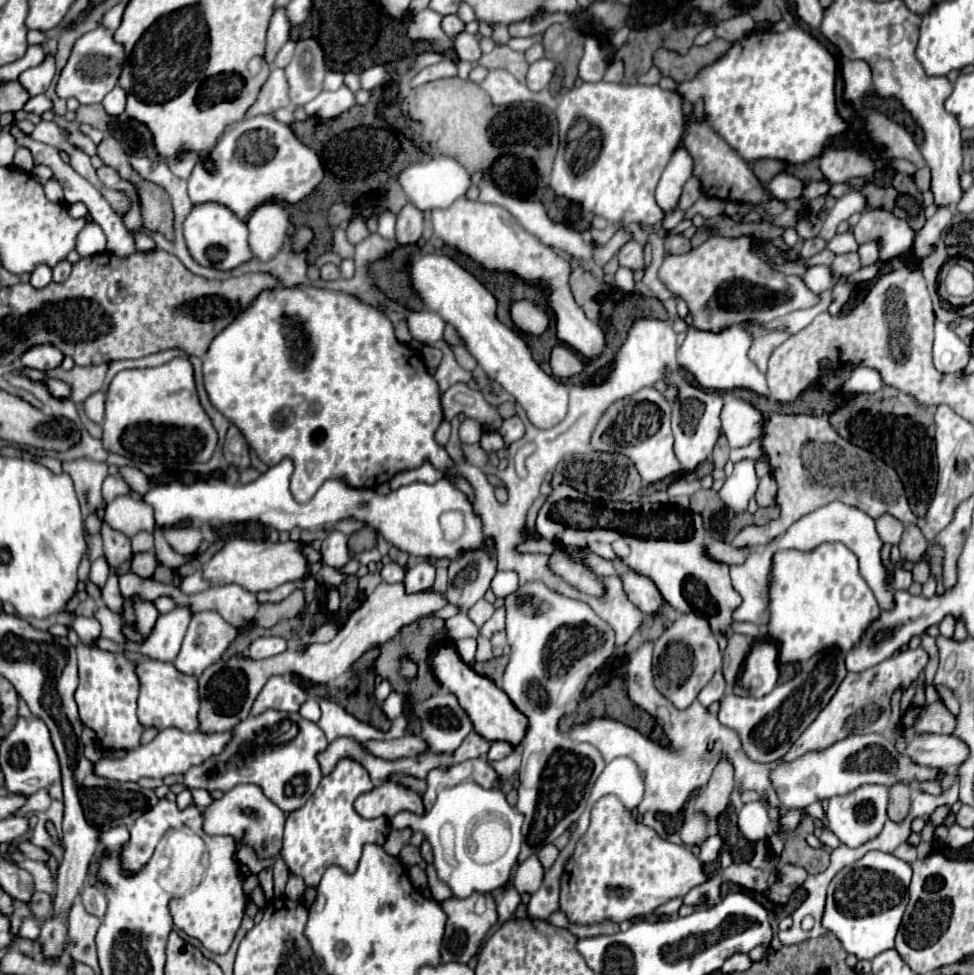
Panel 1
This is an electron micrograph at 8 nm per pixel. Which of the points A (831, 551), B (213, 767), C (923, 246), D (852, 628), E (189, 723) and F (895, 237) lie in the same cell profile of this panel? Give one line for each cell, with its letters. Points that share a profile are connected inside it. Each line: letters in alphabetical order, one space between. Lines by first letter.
A D
B
C
E
F

